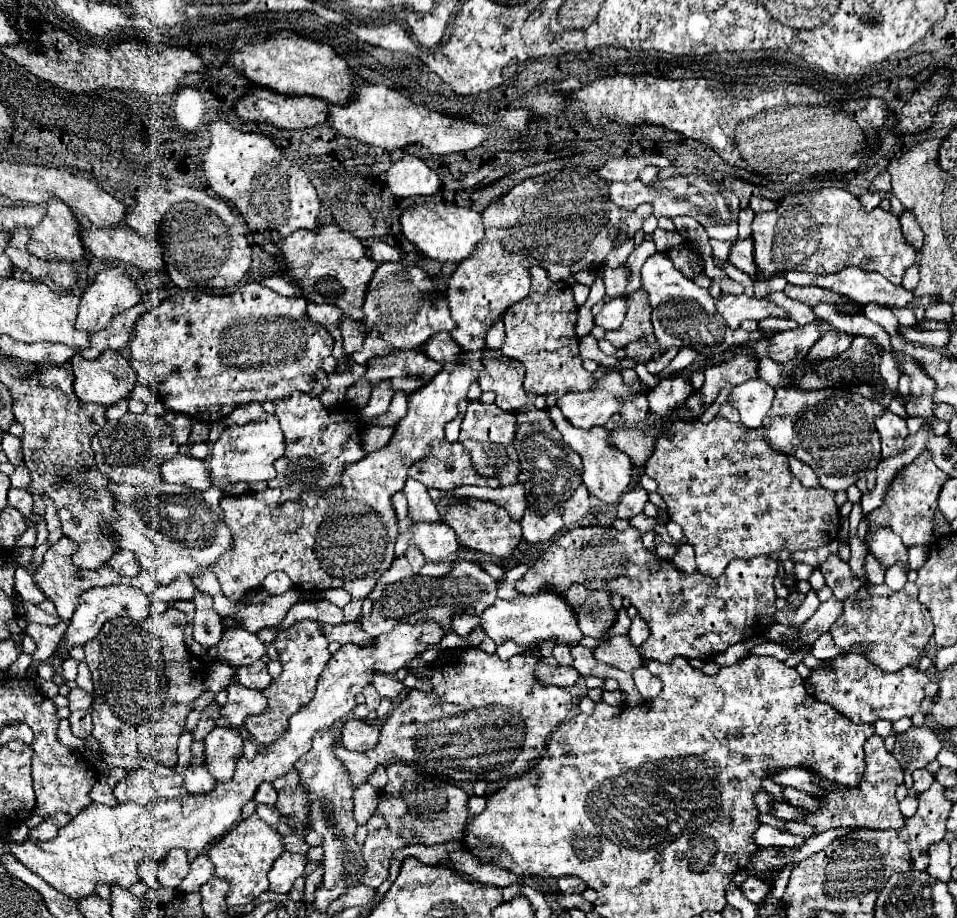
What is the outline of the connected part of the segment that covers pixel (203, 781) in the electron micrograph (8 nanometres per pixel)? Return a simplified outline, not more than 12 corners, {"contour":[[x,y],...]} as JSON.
{"contour":[[191,766],[183,784],[191,794],[213,790],[215,778],[207,768]]}

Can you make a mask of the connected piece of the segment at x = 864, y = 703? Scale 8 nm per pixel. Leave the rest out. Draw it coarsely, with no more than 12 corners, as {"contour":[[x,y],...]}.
{"contour":[[865,654],[825,662],[809,684],[855,724],[911,718],[929,676],[877,670]]}

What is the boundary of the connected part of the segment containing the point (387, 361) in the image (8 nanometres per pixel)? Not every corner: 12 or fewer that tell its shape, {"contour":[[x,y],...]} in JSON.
{"contour":[[421,350],[375,356],[385,366],[385,380],[407,396],[443,370]]}

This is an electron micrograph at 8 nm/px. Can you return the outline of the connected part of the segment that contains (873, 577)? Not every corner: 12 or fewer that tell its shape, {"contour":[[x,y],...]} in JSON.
{"contour":[[869,552],[865,558],[865,578],[883,584],[885,566]]}

